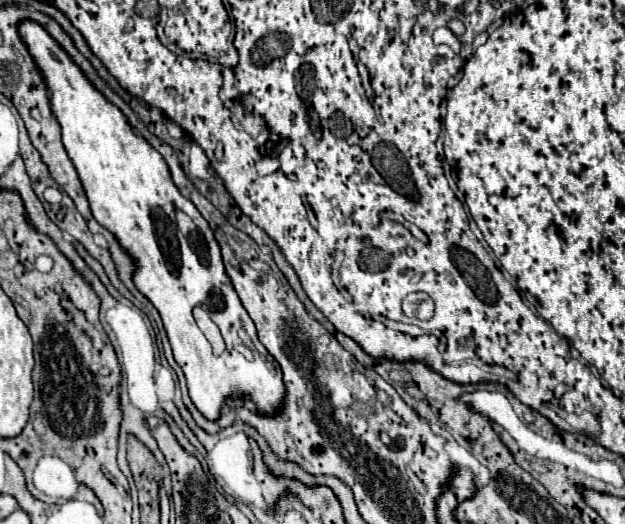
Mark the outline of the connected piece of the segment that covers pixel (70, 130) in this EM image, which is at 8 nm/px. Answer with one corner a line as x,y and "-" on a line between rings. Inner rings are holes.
34,21
20,23
18,31
20,31
20,37
24,39
24,43
28,45
38,69
46,77
46,85
50,89
50,103
52,103
54,115
62,127
62,141
66,145
66,151
70,153
70,159
74,161
78,177
84,185
92,215
104,229
108,229
116,237
120,247
130,257
134,257
136,269
132,273
132,281
134,281
136,289
160,313
160,319
164,323
166,335
168,335
170,345
172,345
174,359
184,371
190,399
196,405
196,409
208,421
218,421
226,401
238,399
240,403
248,403
258,415
264,415
264,417
278,415
282,411
284,397
286,397
286,387
282,381
282,369
278,367
274,357
266,351
266,347
258,341
258,331
256,331
254,321
250,319
248,311
240,303
238,295
234,295
232,281
224,269
224,261
220,255
220,245
214,239
214,231
210,229
208,221
200,215
200,211
194,207
194,203
178,191
162,155
154,147
146,145
146,141
142,141
142,137
134,135
134,131
130,129
122,111
116,109
114,105
110,105
102,97
102,93
98,93
94,89
94,85
84,77
84,73
70,61
70,57
66,57
62,47
-
176,209
184,211
196,225
196,233
190,241
178,231
-
196,305
200,305
210,315
210,319
220,327
222,337
226,341
226,349
222,355
212,353
208,339
198,329
198,325
192,317
192,309

